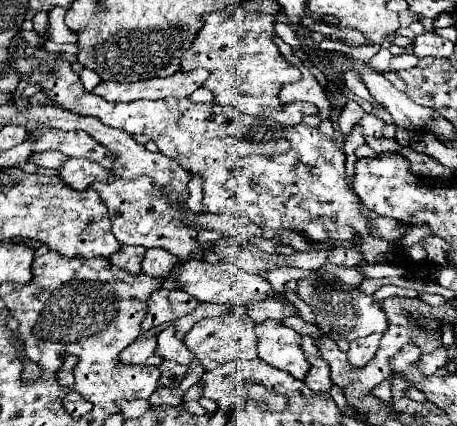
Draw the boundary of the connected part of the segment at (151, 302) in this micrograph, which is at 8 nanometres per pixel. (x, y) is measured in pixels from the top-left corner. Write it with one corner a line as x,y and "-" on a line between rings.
157,289
149,299
147,299
147,315
141,323
143,331
149,331
157,325
171,323
179,317
189,315
197,307
197,299
193,299
189,293
181,289

